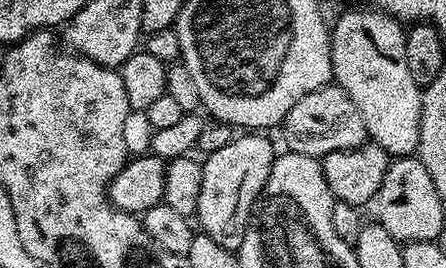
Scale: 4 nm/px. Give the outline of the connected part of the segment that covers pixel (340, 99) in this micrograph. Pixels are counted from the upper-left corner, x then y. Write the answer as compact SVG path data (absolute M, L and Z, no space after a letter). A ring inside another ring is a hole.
M326 86L319 90L311 90L311 94L303 94L295 106L285 115L279 132L285 135L284 147L295 154L307 154L318 158L351 150L366 143L367 137L363 126L363 114L355 110L355 102L336 86Z

